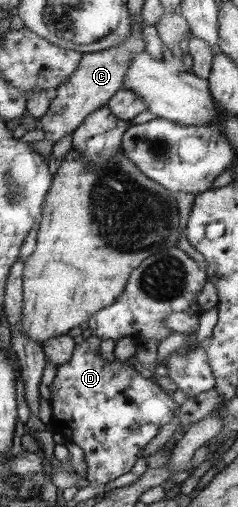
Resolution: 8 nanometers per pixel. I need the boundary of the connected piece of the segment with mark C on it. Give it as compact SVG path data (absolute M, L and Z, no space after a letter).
M133 16L132 20L134 35L130 37L130 41L126 41L124 45L118 45L114 49L102 51L102 53L84 55L76 72L55 89L56 98L50 102L48 111L40 121L40 127L46 133L46 139L51 139L55 143L65 135L70 135L84 121L85 117L88 117L101 105L108 104L110 99L122 89L134 52L142 52L145 49L142 25L134 20Z

